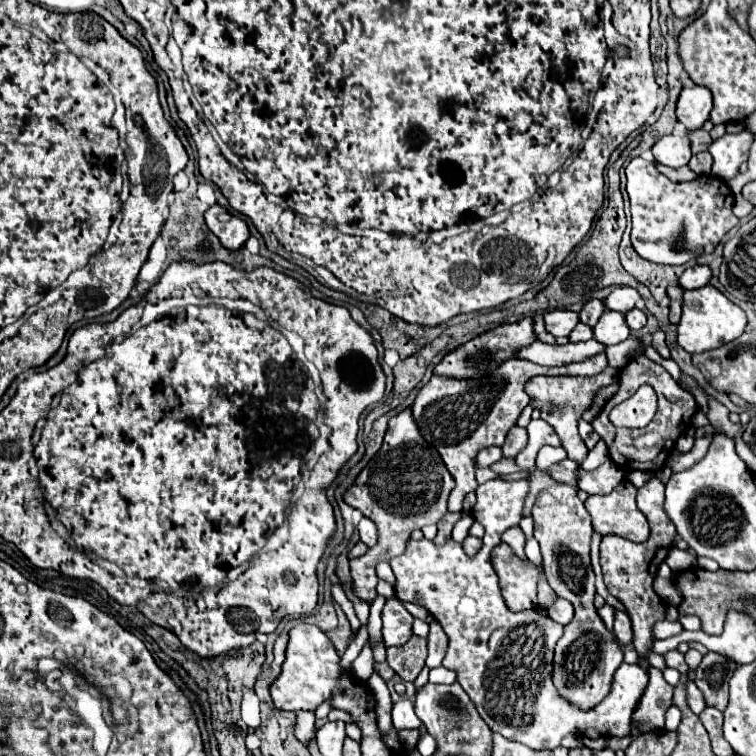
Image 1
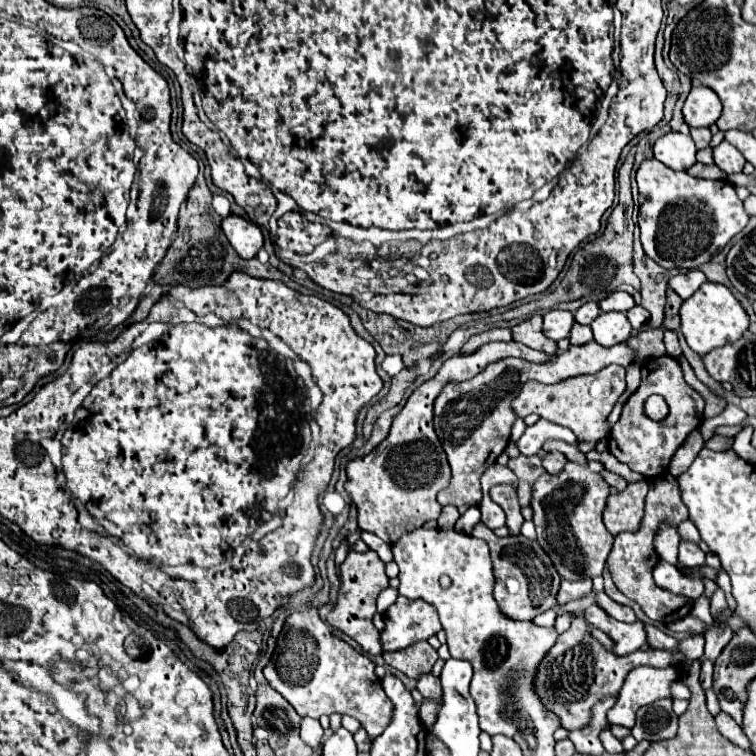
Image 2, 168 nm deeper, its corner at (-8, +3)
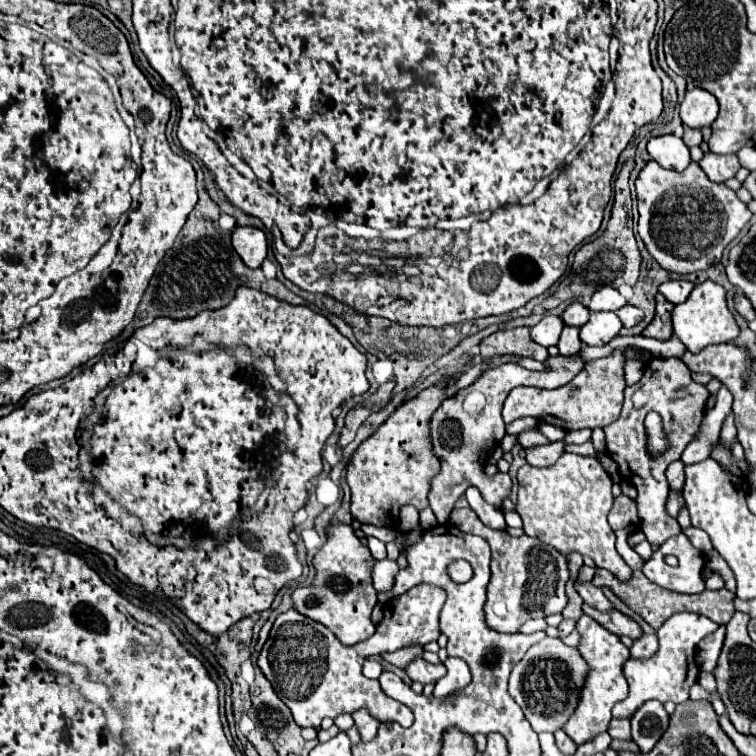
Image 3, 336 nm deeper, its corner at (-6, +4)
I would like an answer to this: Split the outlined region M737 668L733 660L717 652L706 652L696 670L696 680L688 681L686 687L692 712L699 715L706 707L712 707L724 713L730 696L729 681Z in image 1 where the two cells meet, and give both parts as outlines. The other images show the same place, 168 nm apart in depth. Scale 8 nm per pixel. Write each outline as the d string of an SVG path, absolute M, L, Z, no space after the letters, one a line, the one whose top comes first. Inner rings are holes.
M708 651L703 655L694 683L703 693L706 707L724 713L730 696L729 681L737 668L736 662L717 652Z
M688 681L686 689L689 708L691 708L692 712L696 715L699 715L702 710L706 708L703 693L701 693L701 690L697 688L697 685L691 681Z

